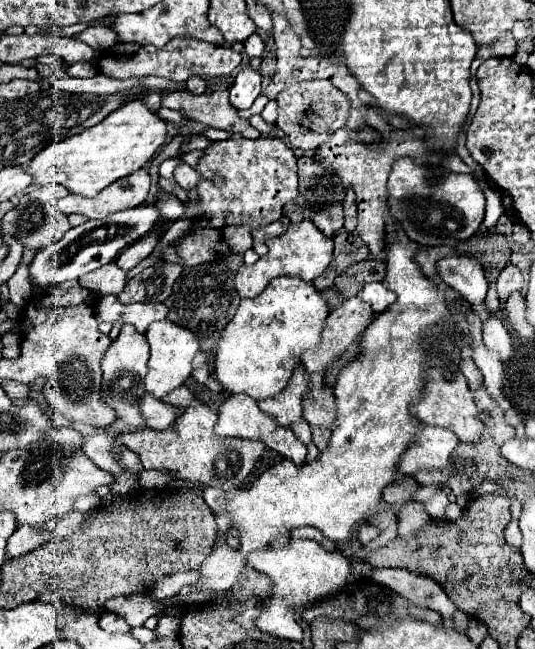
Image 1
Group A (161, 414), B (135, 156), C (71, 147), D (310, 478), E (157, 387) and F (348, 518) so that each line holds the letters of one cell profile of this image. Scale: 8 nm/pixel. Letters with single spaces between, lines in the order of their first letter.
A
B C
D F
E

